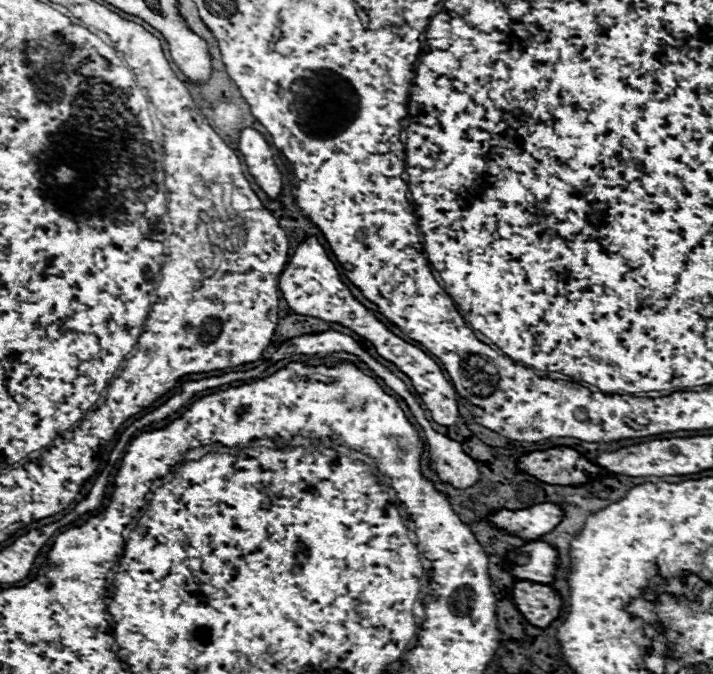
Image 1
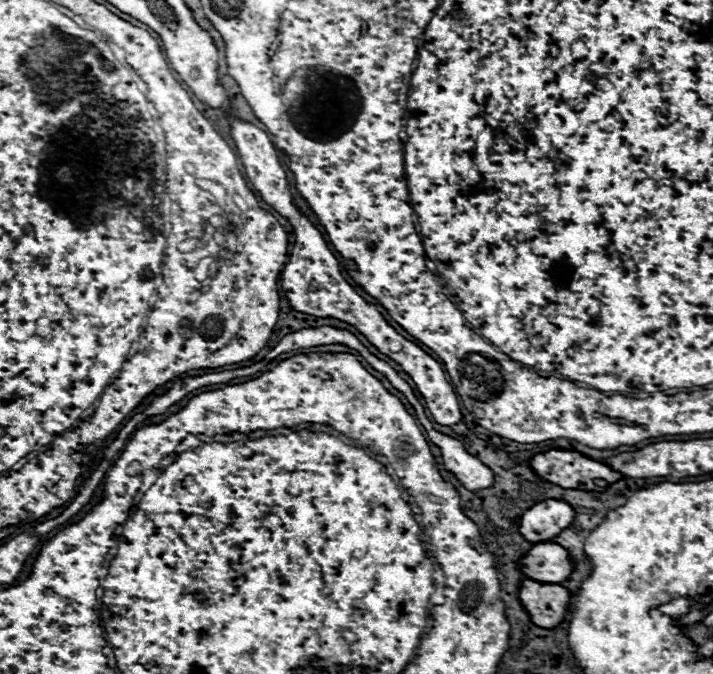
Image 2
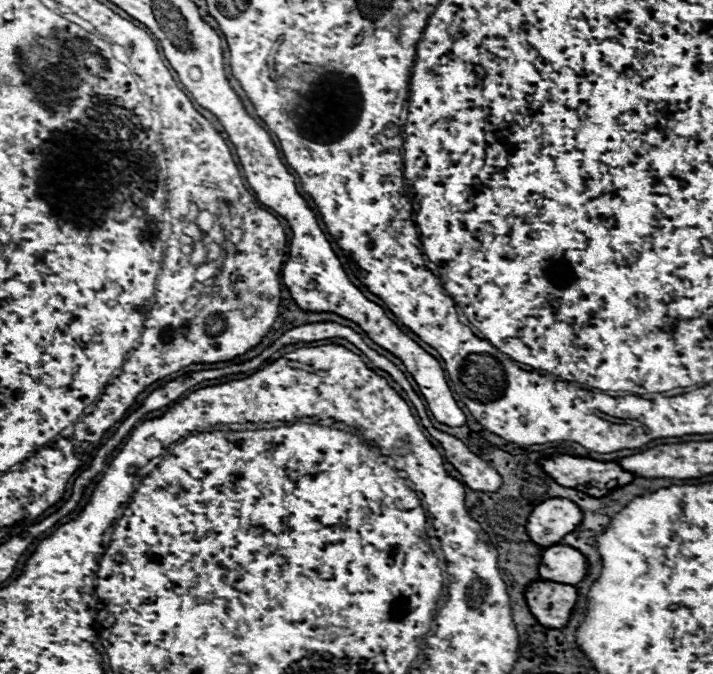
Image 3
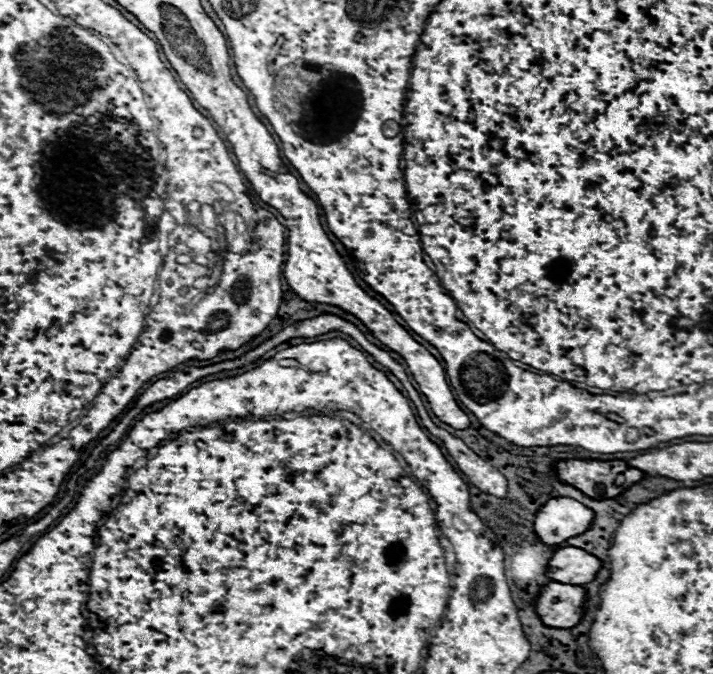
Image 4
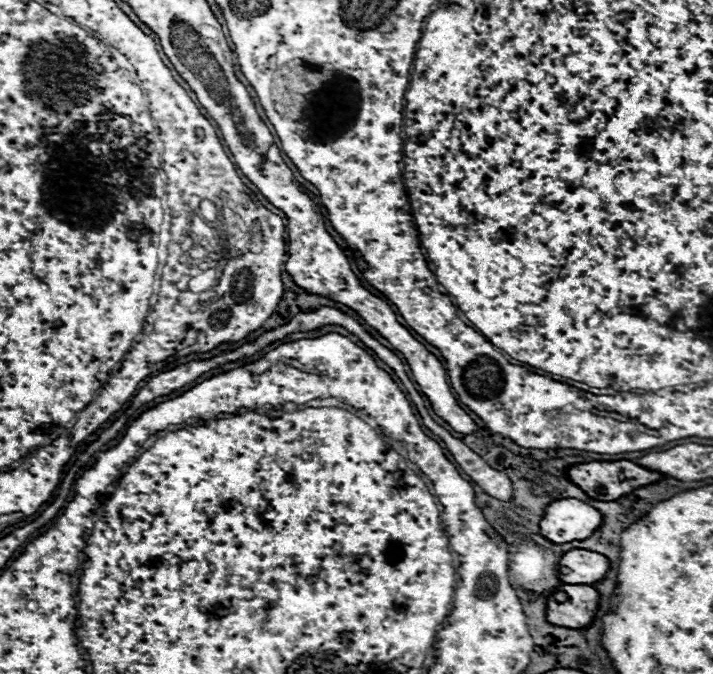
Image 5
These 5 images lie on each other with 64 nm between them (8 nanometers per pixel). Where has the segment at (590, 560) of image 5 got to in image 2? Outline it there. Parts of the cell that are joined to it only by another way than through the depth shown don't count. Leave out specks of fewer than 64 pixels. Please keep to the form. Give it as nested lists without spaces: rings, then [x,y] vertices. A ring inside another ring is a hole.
[[[540,542],[526,554],[522,572],[536,580],[548,584],[562,584],[576,570],[576,564],[566,548],[554,542]]]

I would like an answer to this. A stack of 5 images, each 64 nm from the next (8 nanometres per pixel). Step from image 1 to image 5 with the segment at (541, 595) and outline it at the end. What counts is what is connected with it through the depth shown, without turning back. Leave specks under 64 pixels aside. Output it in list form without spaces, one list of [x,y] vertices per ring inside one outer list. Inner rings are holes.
[[[564,584],[556,588],[546,606],[546,620],[566,628],[586,628],[594,622],[600,594],[592,586]]]

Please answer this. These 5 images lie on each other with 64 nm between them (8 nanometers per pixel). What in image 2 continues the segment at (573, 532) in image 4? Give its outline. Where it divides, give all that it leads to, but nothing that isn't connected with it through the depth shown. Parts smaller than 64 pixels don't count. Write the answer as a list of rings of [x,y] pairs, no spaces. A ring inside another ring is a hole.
[[[544,500],[526,510],[526,514],[522,514],[520,534],[524,534],[524,538],[534,544],[546,540],[550,542],[552,538],[556,538],[556,534],[568,528],[572,520],[574,520],[574,510],[572,506],[568,506],[568,502]]]

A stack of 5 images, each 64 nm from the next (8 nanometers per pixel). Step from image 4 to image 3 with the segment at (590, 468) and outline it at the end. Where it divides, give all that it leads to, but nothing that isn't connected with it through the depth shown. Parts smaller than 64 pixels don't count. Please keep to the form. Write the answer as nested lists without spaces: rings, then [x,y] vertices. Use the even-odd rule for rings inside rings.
[[[554,454],[550,458],[540,460],[544,472],[552,474],[552,478],[566,488],[576,488],[584,494],[592,494],[594,498],[602,498],[610,494],[616,486],[626,486],[636,476],[626,472],[618,462],[598,462],[590,458],[562,456]]]

